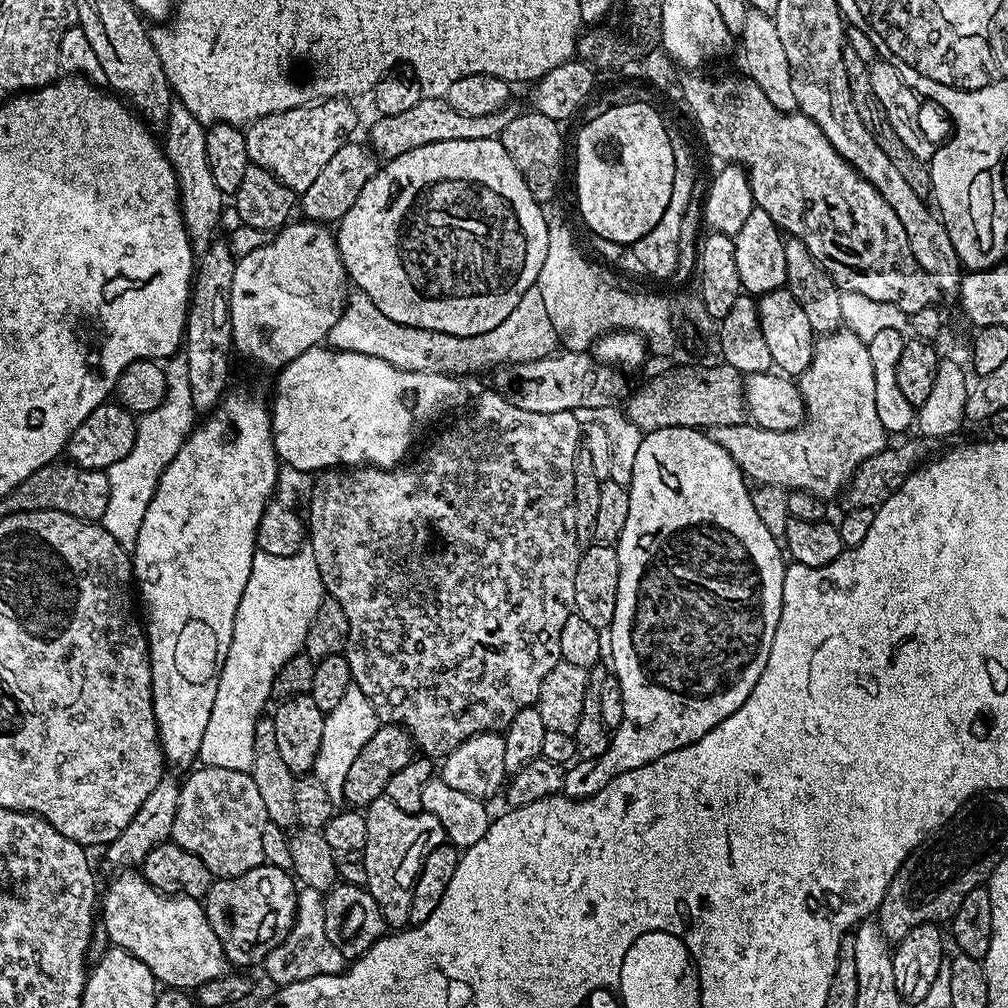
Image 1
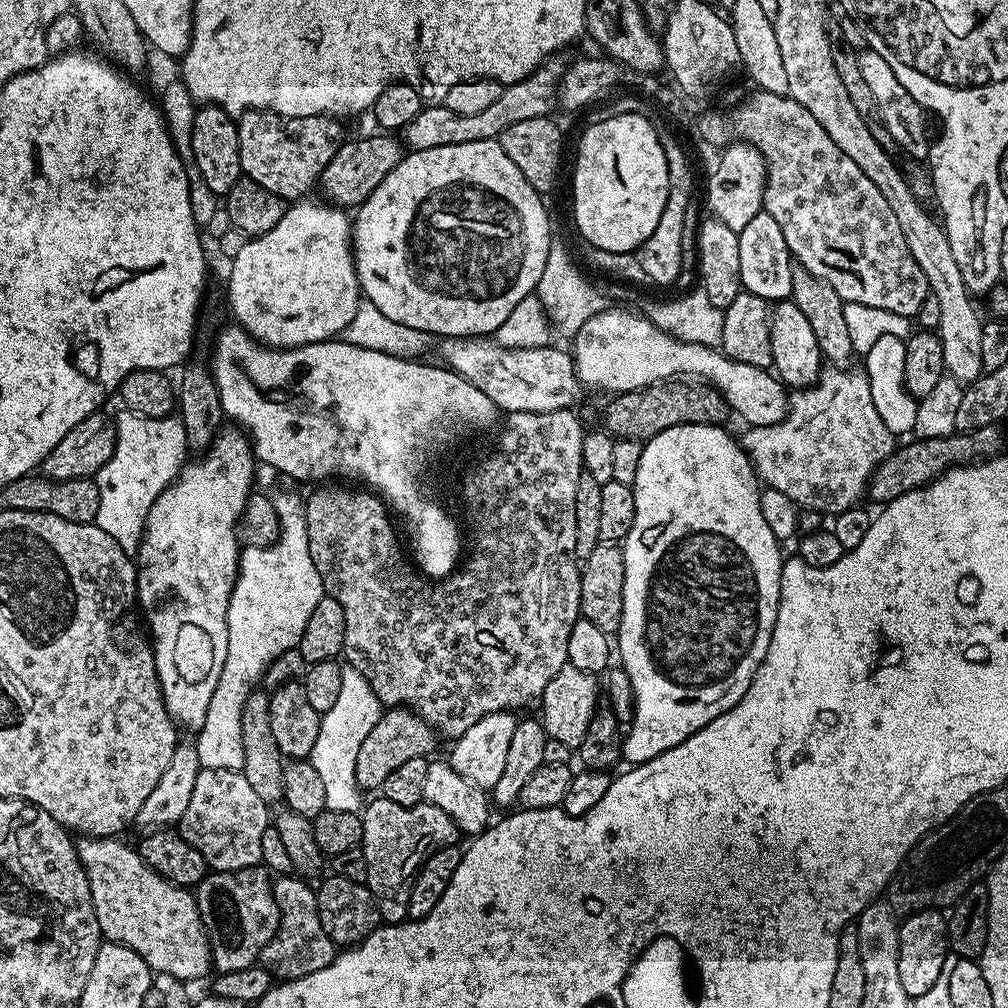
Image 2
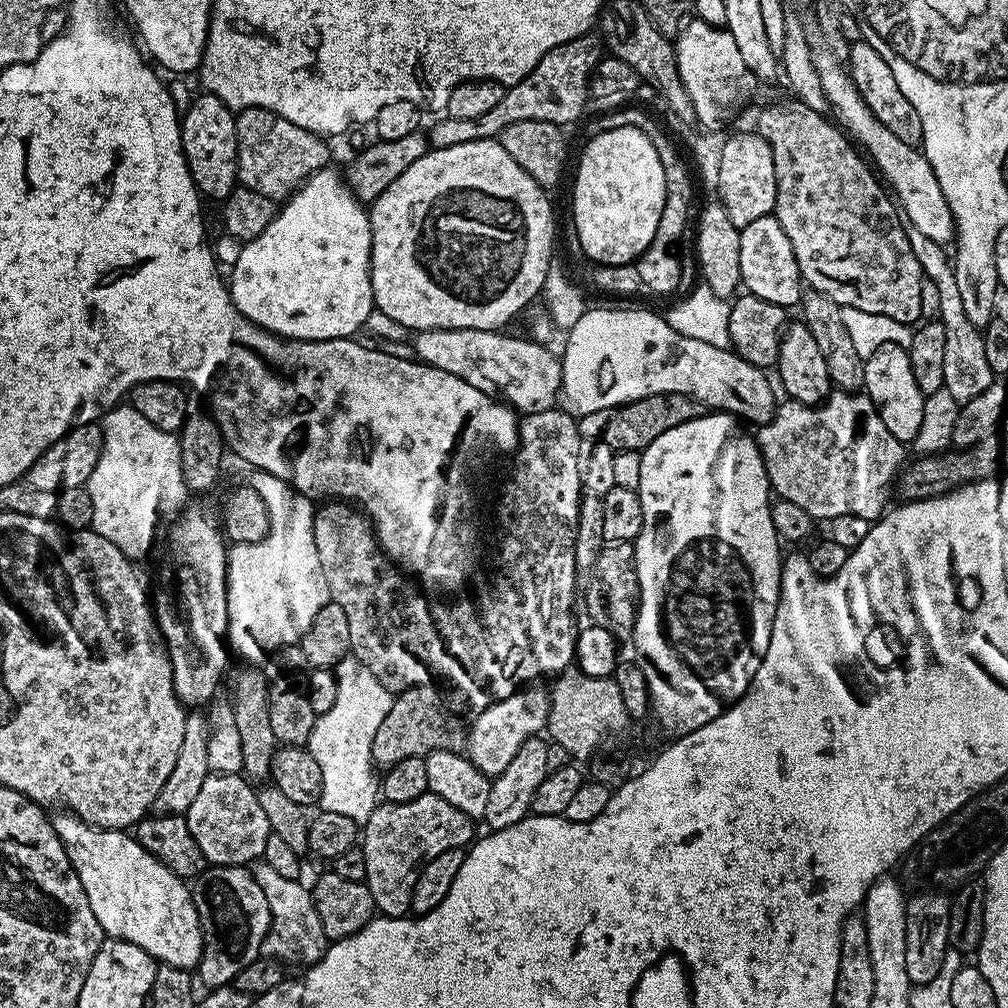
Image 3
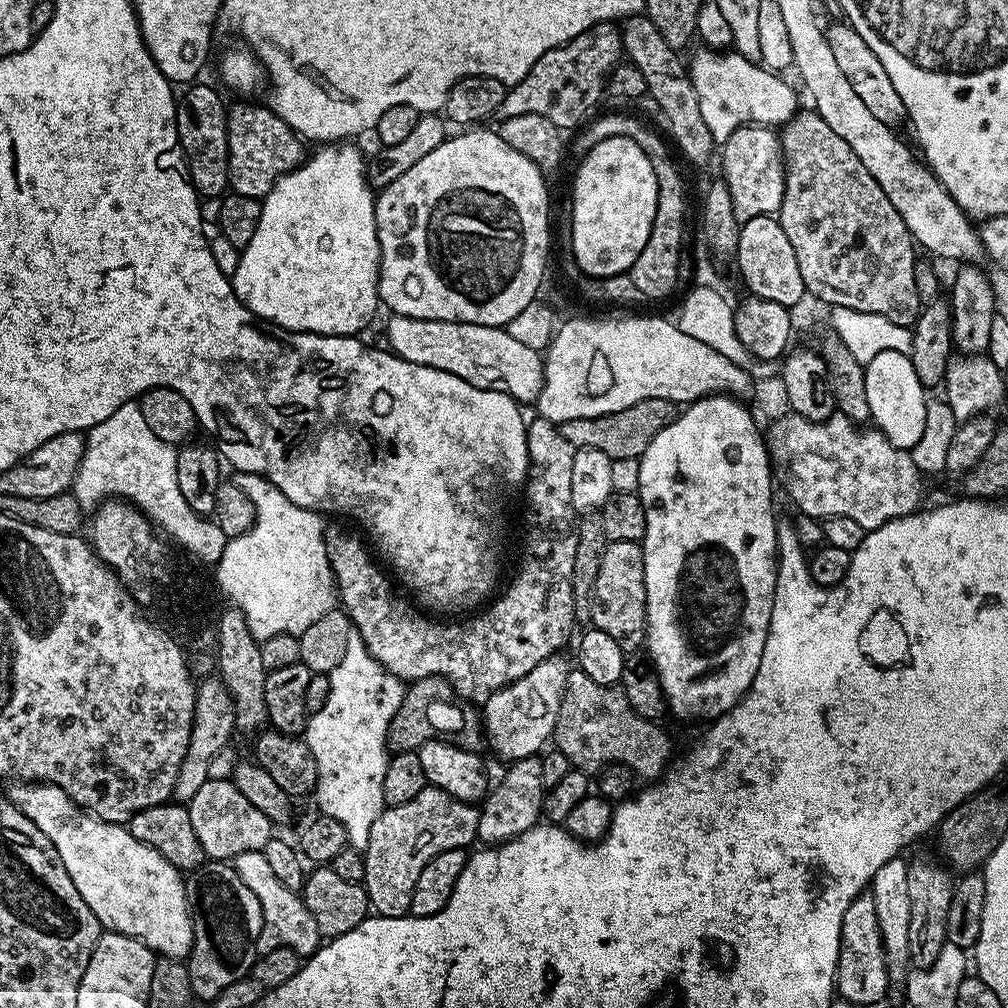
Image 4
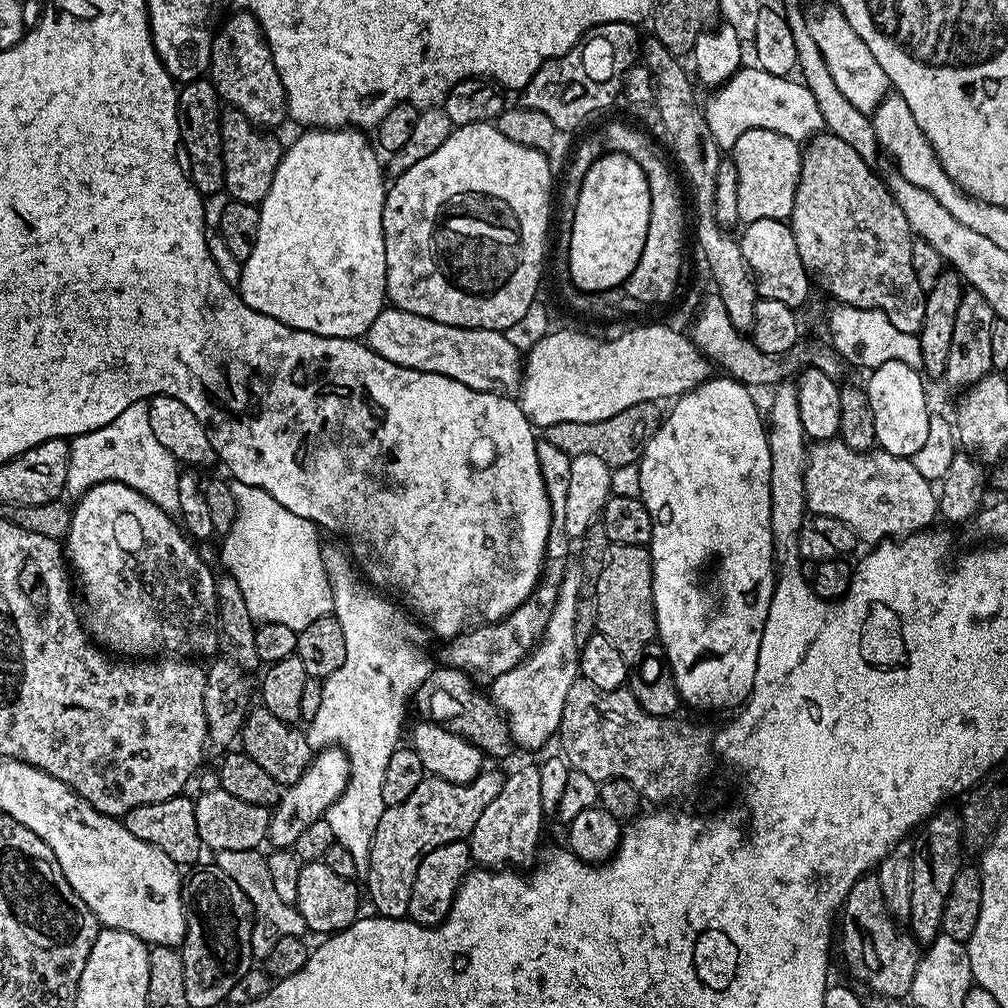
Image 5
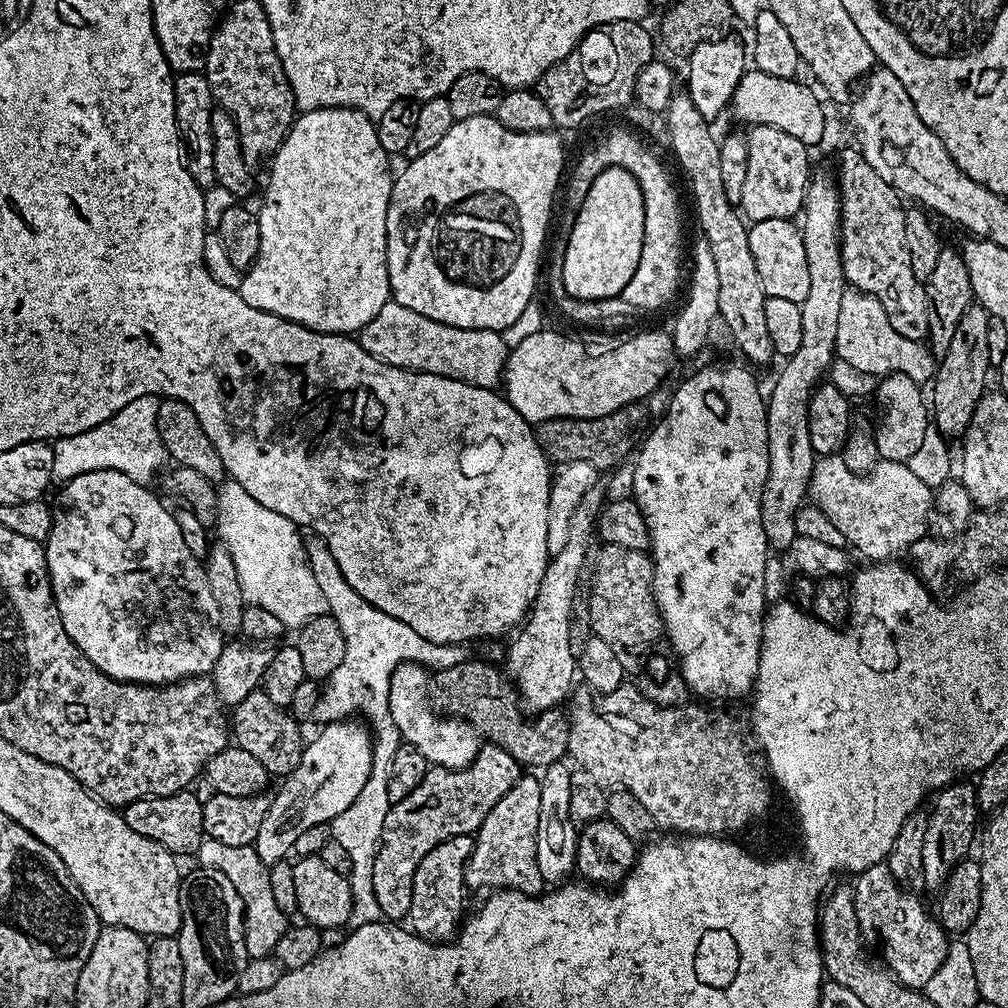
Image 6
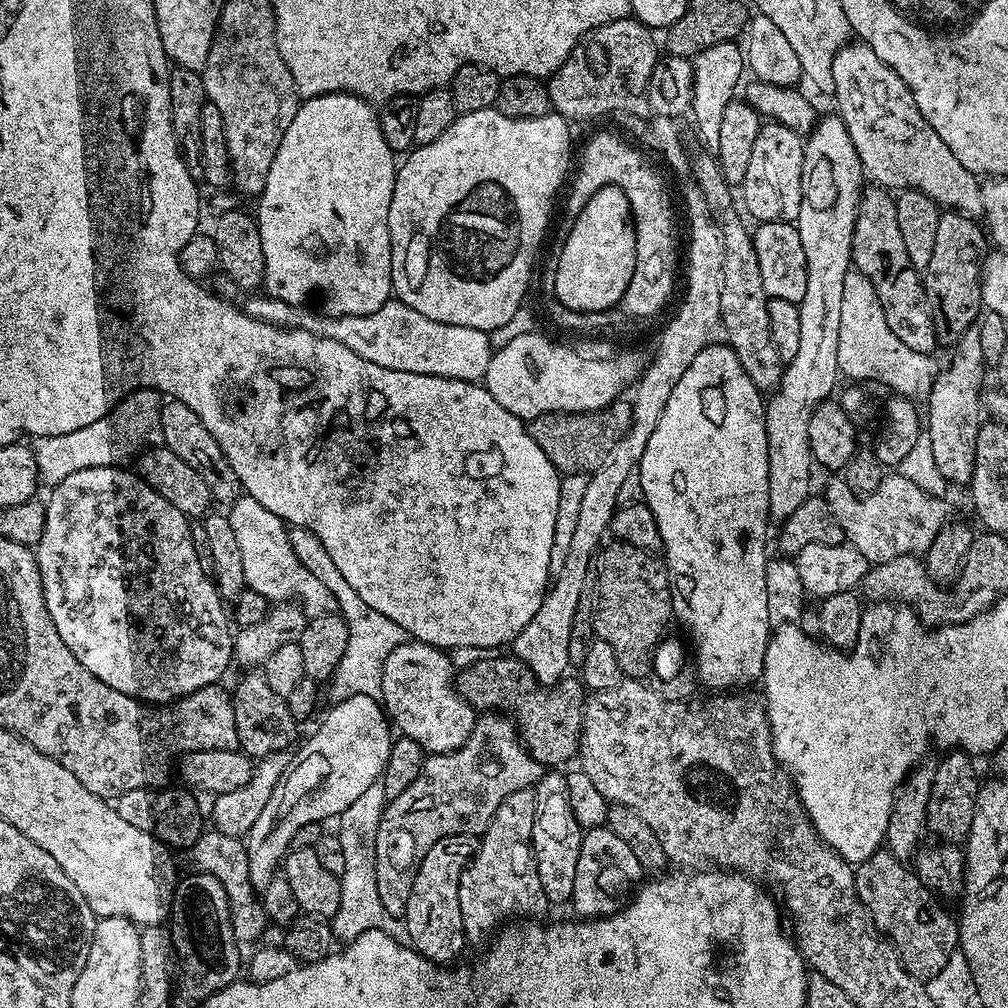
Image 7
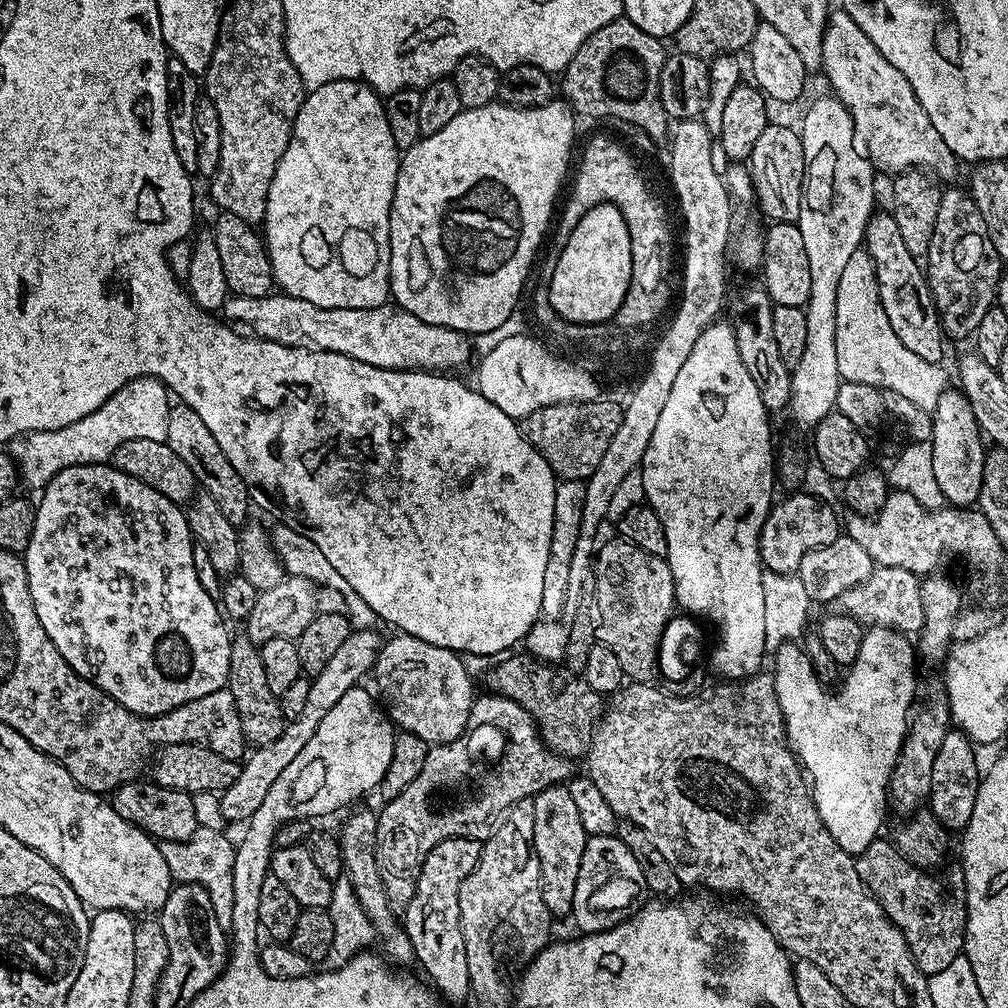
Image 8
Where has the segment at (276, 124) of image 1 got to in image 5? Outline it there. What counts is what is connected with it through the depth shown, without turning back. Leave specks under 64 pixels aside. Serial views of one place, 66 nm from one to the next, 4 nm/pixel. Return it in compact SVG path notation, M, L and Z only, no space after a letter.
M228 106L220 113L220 133L222 134L222 158L224 159L224 192L238 202L259 205L264 195L270 190L270 182L276 173L276 167L280 165L282 144L275 140L275 135L261 130L251 120L242 114L242 110Z

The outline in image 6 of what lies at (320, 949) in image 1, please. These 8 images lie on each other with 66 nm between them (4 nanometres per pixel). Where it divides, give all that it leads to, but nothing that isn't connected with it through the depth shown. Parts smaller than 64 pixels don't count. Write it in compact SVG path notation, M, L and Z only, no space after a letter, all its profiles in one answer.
M205 839L200 844L198 853L199 867L205 870L220 872L238 890L238 898L244 903L244 937L246 938L246 950L251 958L272 956L278 946L278 938L286 934L290 927L289 913L278 910L278 902L274 902L274 890L270 890L269 865L258 858L255 847L225 846L223 842Z

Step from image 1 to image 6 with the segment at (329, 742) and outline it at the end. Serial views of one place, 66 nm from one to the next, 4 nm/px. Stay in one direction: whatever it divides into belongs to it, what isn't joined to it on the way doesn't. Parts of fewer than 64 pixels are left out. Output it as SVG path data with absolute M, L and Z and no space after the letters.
M312 534L307 537L306 551L308 560L312 568L316 571L316 577L320 579L324 593L328 595L330 601L330 615L336 619L338 626L342 626L342 634L346 638L346 658L342 658L342 666L338 666L338 670L334 670L334 674L330 674L326 683L323 685L320 701L316 707L315 719L321 725L333 722L343 722L349 718L355 717L356 712L365 712L369 716L367 719L374 729L374 743L372 746L372 769L370 770L370 778L366 782L366 786L362 786L362 792L354 798L354 802L350 806L346 806L346 810L342 810L342 814L338 814L331 820L331 839L337 840L346 849L346 854L350 854L350 870L347 878L350 882L350 894L352 895L352 909L350 910L350 918L348 924L352 928L358 926L366 926L367 924L377 923L381 919L380 907L378 906L378 897L374 894L374 858L376 850L380 846L380 835L382 834L382 826L386 822L386 814L389 810L388 795L386 794L386 782L388 781L388 771L390 770L390 762L394 759L394 750L398 750L401 746L400 731L394 726L392 715L390 714L390 680L396 668L400 664L422 664L432 670L441 668L449 668L455 664L461 664L470 659L469 649L462 644L435 644L426 638L422 638L422 634L417 634L414 630L410 630L410 626L406 626L406 622L400 622L398 618L394 618L390 614L386 614L382 610L375 608L373 604L368 602L366 598L362 598L356 592L354 586L347 581L336 555L330 550L330 546L321 536Z

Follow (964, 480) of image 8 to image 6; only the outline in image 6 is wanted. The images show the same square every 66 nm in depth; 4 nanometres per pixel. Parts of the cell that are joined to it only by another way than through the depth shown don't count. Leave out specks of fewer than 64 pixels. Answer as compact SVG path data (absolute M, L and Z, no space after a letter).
M979 306L968 308L958 321L958 330L954 330L950 350L946 350L942 363L937 367L936 375L931 381L930 416L934 421L934 427L945 437L959 437L967 430L970 418L986 391L984 379L990 371L986 337L990 334L991 321L992 317L985 308Z

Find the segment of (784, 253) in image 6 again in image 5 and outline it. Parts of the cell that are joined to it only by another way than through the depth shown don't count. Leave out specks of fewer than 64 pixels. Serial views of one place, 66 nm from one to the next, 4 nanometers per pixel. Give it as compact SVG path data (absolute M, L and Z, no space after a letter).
M759 220L758 222L744 224L742 230L744 230L744 233L739 233L738 236L742 258L746 258L748 271L752 273L755 279L757 293L765 300L786 302L786 306L799 309L800 304L804 304L808 300L810 269L804 265L802 258L798 254L798 246L794 242L791 227L783 220Z

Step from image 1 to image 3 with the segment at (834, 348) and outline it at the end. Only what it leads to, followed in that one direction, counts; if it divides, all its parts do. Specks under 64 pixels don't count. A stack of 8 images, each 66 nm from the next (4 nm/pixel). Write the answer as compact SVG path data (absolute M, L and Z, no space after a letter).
M833 391L828 399L822 404L811 405L803 404L797 400L785 399L783 403L777 407L776 412L772 415L772 421L769 424L759 425L755 429L756 444L760 448L760 453L764 459L766 466L766 474L771 491L775 493L779 499L789 500L802 506L802 510L806 510L806 514L810 514L813 521L829 520L830 518L838 518L838 514L858 514L858 518L866 518L869 522L875 521L884 515L889 507L888 495L891 497L894 492L896 477L900 475L905 467L904 460L905 441L894 438L894 434L890 434L890 430L886 430L886 422L882 422L882 418L876 413L876 408L872 405L872 399L867 394L857 394L856 392Z

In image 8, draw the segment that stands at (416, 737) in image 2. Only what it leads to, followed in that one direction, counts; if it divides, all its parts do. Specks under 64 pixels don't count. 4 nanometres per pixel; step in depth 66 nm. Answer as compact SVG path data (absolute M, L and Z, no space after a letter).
M531 654L509 655L485 672L482 683L489 693L518 702L531 714L545 744L559 756L583 757L592 747L592 733L602 715L602 696L585 682L583 675L568 672L563 666L538 660Z

